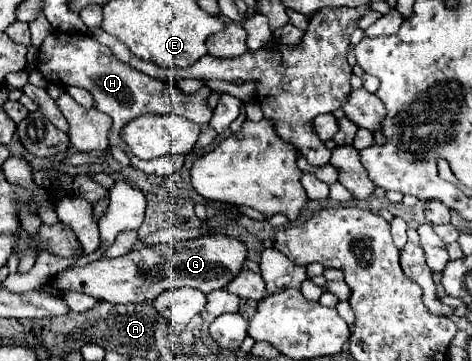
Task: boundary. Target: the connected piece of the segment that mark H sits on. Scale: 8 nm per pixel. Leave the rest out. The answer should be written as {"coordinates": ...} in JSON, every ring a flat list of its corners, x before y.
{"coordinates":[[51,32,39,48,37,70,51,84,79,86,79,88,89,90,95,98,95,108,103,110,113,120,113,126,109,132,109,146,121,148,129,156,131,164,137,170,143,170,145,174,157,174,157,176,173,174,175,170,179,170,183,166,185,158,167,154,167,156,159,156,155,160,141,160,135,154,131,154,131,150,127,150,127,144,119,138,121,128,131,118,135,118,139,114,177,114,177,116,183,116,183,118,197,122,201,126,205,126,211,120,211,110,207,108,207,96,211,94,211,90,207,86,203,86,195,94,183,94,177,86,171,86,163,80,151,78,151,76,131,68,129,64,123,64,121,60,117,60,113,56,113,52,107,46,93,40,89,34]]}

